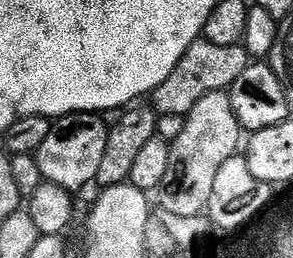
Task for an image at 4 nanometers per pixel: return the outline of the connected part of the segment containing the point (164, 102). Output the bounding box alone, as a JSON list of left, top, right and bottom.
[151,39,251,118]

